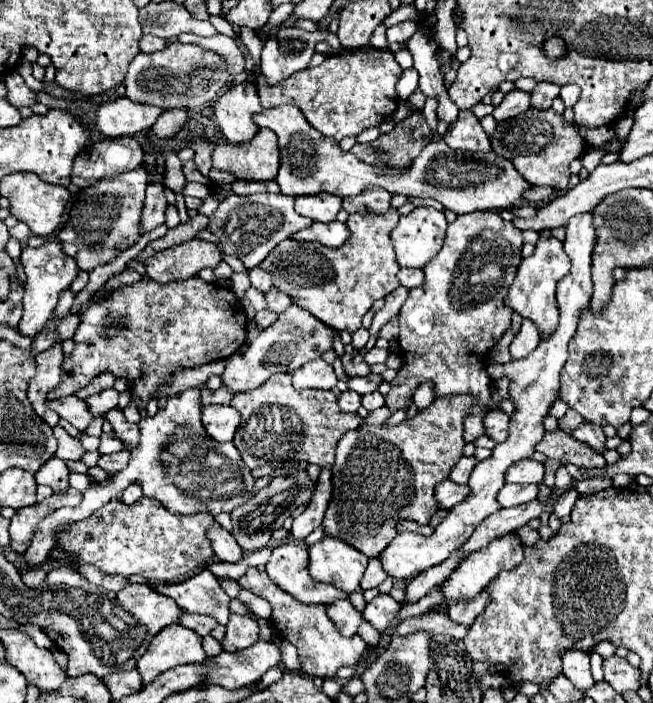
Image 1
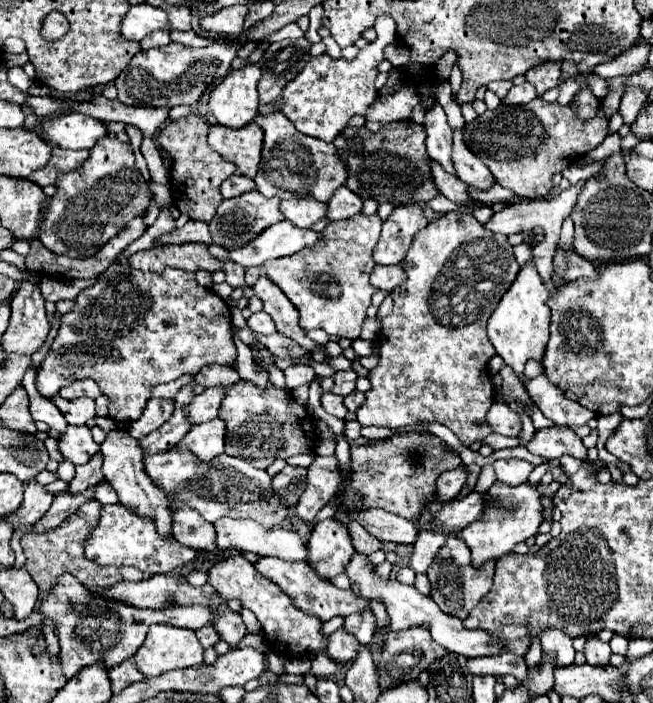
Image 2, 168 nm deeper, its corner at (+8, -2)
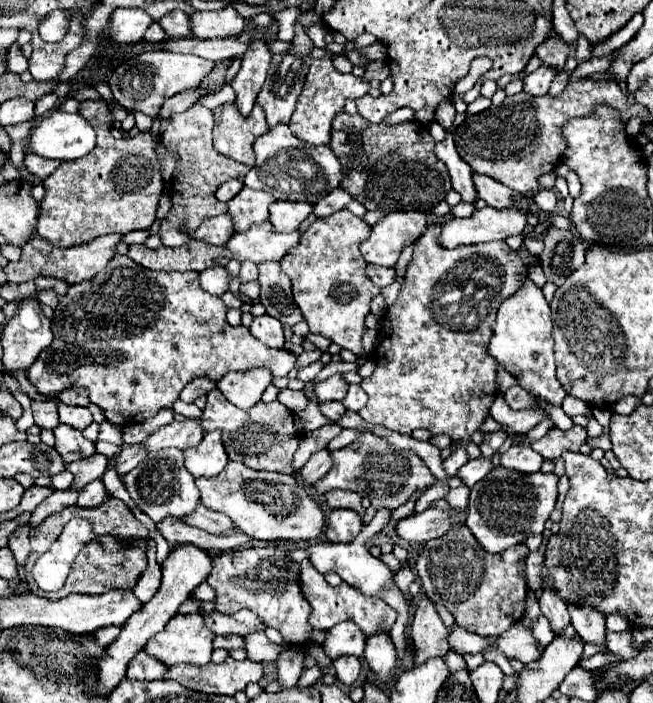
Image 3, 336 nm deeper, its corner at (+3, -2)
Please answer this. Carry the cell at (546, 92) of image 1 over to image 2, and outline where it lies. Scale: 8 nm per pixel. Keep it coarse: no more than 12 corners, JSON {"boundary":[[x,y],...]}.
{"boundary":[[546,61],[526,71],[538,95],[558,85],[560,63]]}

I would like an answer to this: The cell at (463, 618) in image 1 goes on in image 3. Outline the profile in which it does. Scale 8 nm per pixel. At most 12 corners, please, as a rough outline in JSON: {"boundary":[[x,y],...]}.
{"boundary":[[465,525],[425,543],[427,597],[497,637],[519,621],[523,543],[491,555]]}

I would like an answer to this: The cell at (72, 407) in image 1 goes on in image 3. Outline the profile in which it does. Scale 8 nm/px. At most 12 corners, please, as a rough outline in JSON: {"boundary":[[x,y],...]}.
{"boundary":[[33,403],[35,423],[43,429],[59,425],[57,405]]}

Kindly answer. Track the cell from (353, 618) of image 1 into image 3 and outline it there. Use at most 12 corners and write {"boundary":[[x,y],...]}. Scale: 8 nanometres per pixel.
{"boundary":[[353,655],[333,661],[337,677],[353,685],[361,671],[361,659]]}

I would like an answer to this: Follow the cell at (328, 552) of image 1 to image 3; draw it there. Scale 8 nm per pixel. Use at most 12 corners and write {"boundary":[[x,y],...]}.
{"boundary":[[335,509],[325,535],[329,543],[349,543],[363,523],[355,511]]}

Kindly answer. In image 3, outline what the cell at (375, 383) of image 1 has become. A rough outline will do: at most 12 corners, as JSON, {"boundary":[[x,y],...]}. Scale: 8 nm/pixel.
{"boundary":[[333,375],[315,385],[321,403],[341,401],[349,383]]}

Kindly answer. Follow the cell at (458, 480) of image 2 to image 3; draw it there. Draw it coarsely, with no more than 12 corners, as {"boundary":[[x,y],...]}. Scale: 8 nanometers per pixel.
{"boundary":[[471,459],[459,469],[465,487],[491,471],[491,459]]}

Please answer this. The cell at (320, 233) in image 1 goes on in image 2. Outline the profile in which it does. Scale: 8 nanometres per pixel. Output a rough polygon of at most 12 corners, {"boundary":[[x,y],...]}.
{"boundary":[[280,221],[228,251],[242,267],[292,255],[318,233]]}

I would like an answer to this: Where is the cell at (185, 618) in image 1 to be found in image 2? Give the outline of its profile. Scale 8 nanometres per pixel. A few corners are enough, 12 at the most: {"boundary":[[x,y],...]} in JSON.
{"boundary":[[214,627],[196,631],[204,649],[214,647],[220,635]]}

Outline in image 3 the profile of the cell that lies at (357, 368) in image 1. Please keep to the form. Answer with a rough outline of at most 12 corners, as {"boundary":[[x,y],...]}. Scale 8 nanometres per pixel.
{"boundary":[[115,255],[71,285],[29,367],[113,425],[187,381],[297,369],[199,273]]}

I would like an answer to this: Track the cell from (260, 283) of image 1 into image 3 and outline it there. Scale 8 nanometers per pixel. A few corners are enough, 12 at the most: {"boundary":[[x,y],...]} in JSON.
{"boundary":[[251,261],[241,265],[241,283],[255,281],[259,271]]}

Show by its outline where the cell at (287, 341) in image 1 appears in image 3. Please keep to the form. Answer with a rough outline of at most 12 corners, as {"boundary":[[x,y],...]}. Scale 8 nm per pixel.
{"boundary":[[199,417],[173,421],[149,435],[151,453],[165,447],[189,449],[203,439]]}

